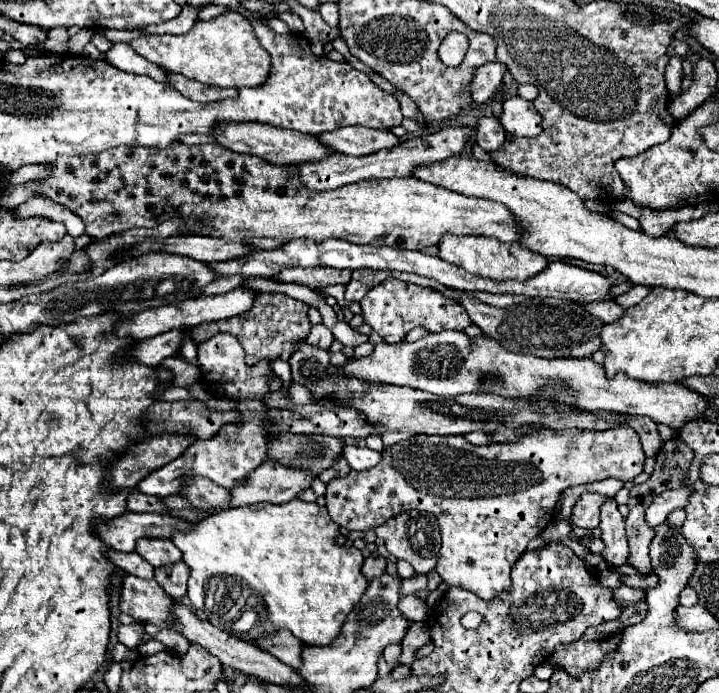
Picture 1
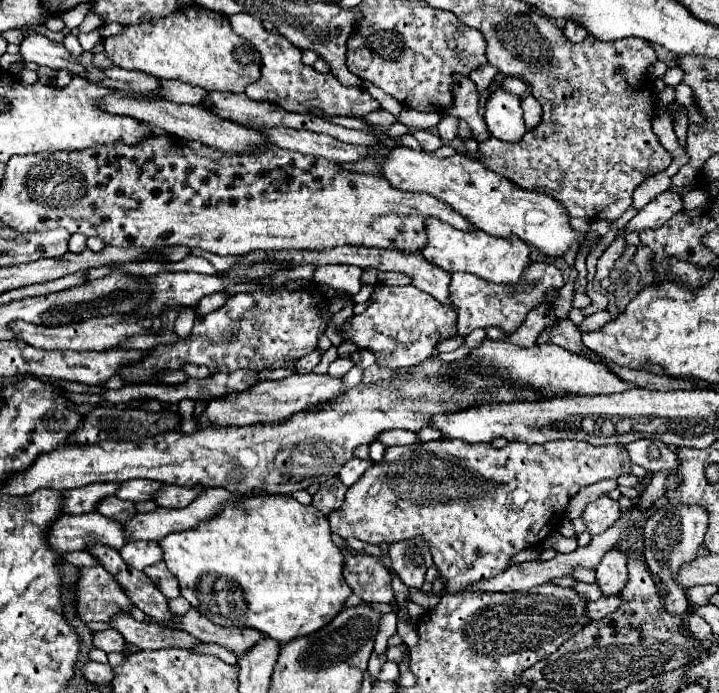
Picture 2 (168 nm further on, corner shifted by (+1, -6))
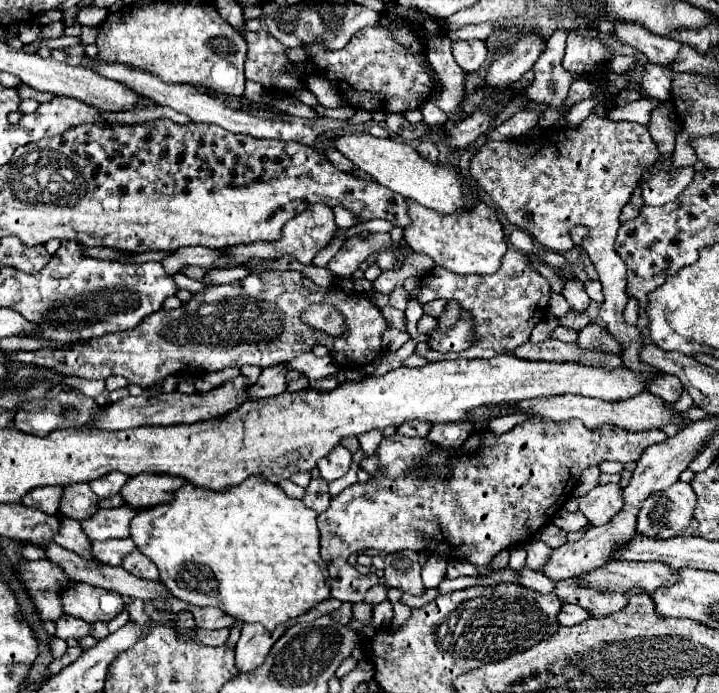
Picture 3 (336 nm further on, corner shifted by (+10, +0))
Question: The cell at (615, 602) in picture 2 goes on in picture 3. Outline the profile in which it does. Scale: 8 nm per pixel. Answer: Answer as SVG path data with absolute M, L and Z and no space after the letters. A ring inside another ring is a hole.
M562 604L560 614L558 614L558 624L560 626L576 626L588 618L588 612L584 608L576 608L576 604Z

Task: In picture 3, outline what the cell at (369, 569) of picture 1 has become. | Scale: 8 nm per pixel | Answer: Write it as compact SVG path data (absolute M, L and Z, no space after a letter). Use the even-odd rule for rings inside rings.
M528 420L528 422L522 422L518 424L516 428L512 428L510 432L504 432L500 436L494 436L490 432L484 432L484 434L472 434L460 448L450 448L446 450L448 456L450 456L450 468L452 468L452 478L448 482L442 482L438 478L434 478L430 472L428 472L428 478L418 478L416 474L416 468L414 464L416 462L424 462L424 454L428 452L428 448L432 446L428 438L408 438L408 436L400 436L400 434L392 434L392 436L384 436L380 448L378 448L378 456L380 456L380 464L384 464L384 476L376 476L372 480L368 480L366 484L354 484L350 488L346 488L344 492L340 492L338 496L332 498L330 502L330 508L326 512L322 512L318 516L318 528L320 528L320 554L322 554L322 559L327 564L328 570L330 570L330 594L332 598L340 600L340 602L362 602L364 594L374 586L378 584L378 578L376 576L360 576L360 572L354 568L354 566L347 564L348 558L352 554L356 554L358 550L364 550L364 548L376 548L376 550L428 550L428 552L434 552L434 554L442 554L450 560L468 560L470 564L486 564L490 558L494 558L498 552L502 552L504 548L510 548L510 546L520 546L520 544L526 544L542 526L546 526L552 516L566 504L566 500L572 496L572 490L576 486L576 482L580 480L580 474L584 468L588 466L596 466L604 460L616 460L616 462L638 462L642 452L660 442L660 440L666 440L666 434L662 430L648 430L648 432L624 432L622 428L614 428L612 424L604 424L596 430L590 430L586 428L580 420L566 420L562 424L558 422L544 422L544 420Z

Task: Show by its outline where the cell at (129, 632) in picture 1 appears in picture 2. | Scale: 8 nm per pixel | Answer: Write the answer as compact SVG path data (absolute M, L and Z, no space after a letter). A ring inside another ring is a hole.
M109 628L103 632L95 632L93 644L95 644L95 648L101 648L109 654L109 652L123 652L127 646L127 640L121 634L117 634L115 628Z

